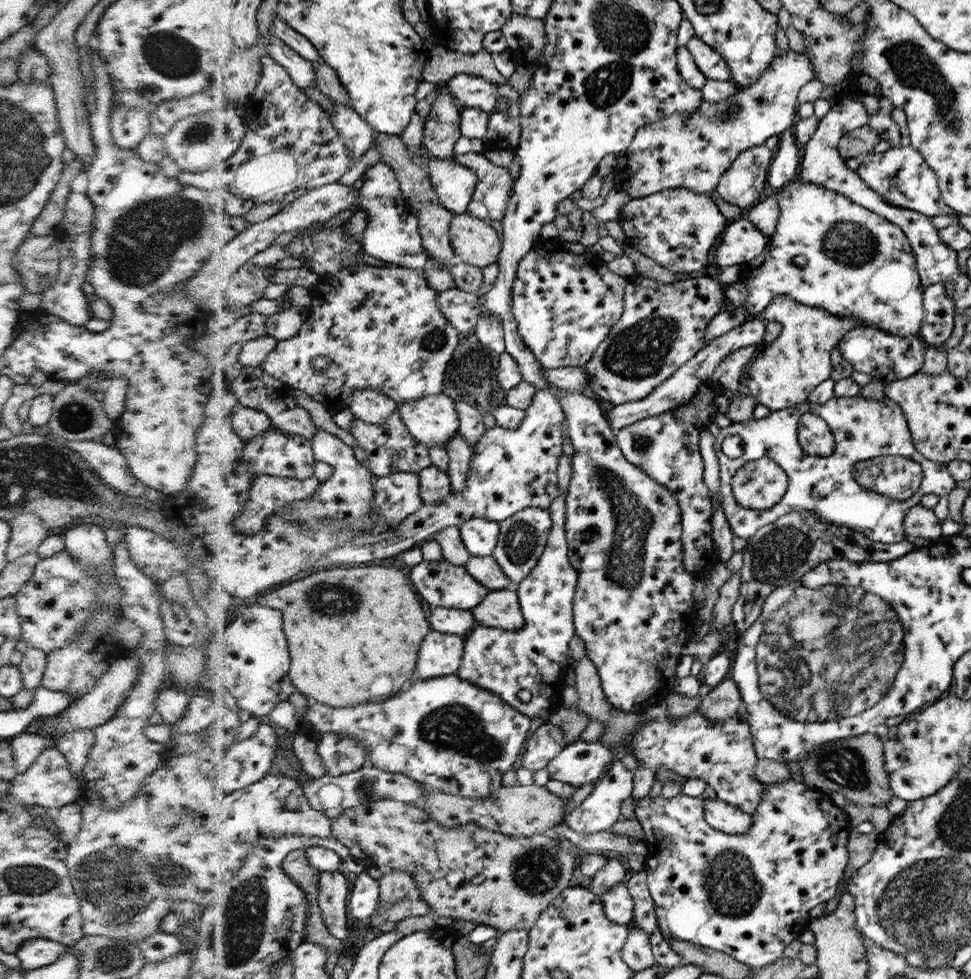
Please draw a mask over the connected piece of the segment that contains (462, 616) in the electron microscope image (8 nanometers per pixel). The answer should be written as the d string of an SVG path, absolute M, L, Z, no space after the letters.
M438 607L430 611L433 629L446 634L468 634L477 625L474 616L468 610Z

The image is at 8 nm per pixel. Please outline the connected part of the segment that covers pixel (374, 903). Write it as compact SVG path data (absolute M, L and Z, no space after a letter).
M364 871L354 877L354 894L351 894L351 909L357 919L370 919L381 906L381 882Z

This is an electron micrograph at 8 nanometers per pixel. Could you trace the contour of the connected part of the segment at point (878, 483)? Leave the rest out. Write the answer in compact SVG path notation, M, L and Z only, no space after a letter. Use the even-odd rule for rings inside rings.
M882 454L858 462L853 474L866 490L902 501L921 486L923 468L908 457Z

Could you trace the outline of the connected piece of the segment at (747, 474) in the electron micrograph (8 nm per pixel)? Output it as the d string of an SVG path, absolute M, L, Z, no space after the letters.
M769 458L748 460L732 476L732 495L743 507L766 510L780 502L789 480L787 474Z

